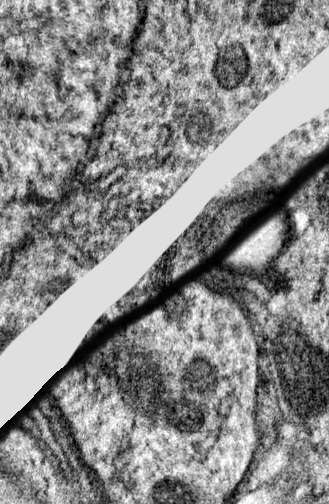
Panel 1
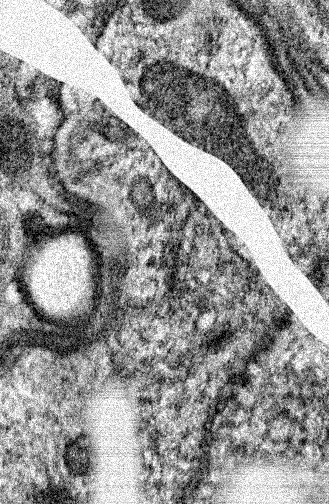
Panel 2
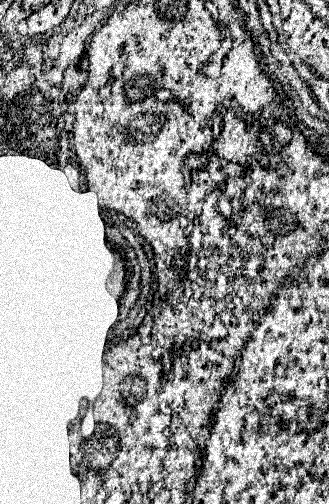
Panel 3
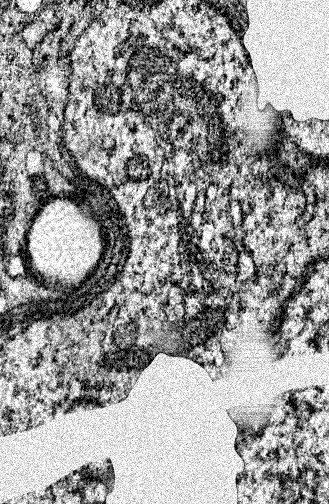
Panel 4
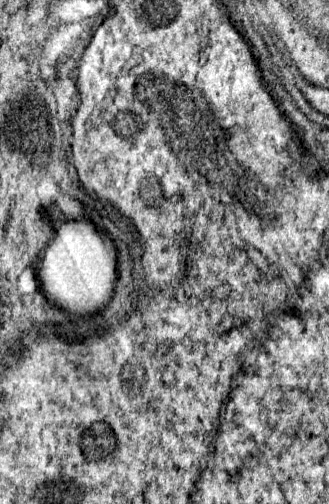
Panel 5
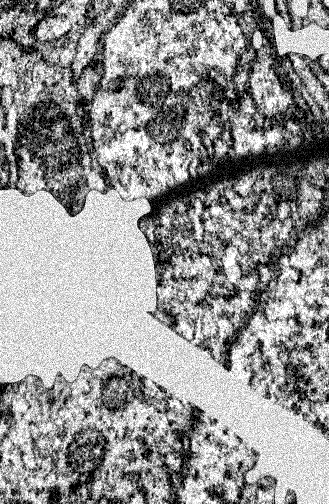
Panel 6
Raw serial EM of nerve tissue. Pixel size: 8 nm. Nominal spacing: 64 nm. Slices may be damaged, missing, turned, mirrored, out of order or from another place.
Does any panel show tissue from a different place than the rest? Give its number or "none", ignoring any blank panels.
none

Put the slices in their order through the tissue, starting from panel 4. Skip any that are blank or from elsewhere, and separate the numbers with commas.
4, 2, 5, 1, 3, 6

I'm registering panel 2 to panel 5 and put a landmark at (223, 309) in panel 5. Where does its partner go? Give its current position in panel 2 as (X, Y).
(213, 319)

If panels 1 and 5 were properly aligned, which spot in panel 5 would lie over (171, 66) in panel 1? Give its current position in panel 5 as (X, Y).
(165, 451)

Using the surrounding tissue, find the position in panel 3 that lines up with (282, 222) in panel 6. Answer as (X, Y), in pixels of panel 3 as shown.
(280, 257)

